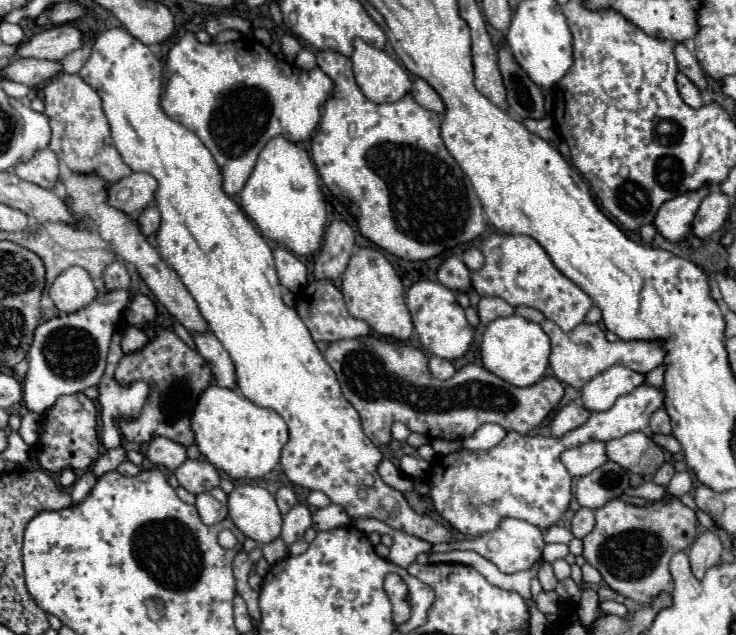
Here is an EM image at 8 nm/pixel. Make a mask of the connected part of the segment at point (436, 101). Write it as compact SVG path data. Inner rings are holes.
M414 79L410 95L412 95L412 97L416 99L416 103L422 105L424 109L430 109L430 111L434 111L434 113L442 113L442 111L444 111L444 103L442 103L440 95L438 95L424 79Z

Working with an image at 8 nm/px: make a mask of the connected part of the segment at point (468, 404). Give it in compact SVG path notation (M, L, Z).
M376 335L356 337L356 339L348 339L348 341L334 341L324 351L324 359L336 373L344 397L360 413L364 435L376 447L390 443L390 427L396 421L402 421L404 425L408 425L410 431L426 435L428 439L466 439L482 423L498 423L506 431L528 433L530 429L540 425L542 419L548 413L552 413L558 407L560 399L564 397L562 383L552 375L542 377L538 383L534 383L530 387L514 387L514 385L502 381L500 377L492 375L490 371L486 371L482 365L474 365L474 363L464 365L460 371L456 371L454 377L450 377L446 381L438 381L430 375L426 355L420 349L400 343L400 341L386 341Z

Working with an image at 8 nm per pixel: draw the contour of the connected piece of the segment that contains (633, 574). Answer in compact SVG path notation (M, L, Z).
M616 499L596 509L596 527L582 539L582 557L600 571L604 583L618 595L630 597L636 603L648 603L662 591L672 593L674 581L668 563L674 553L688 549L694 537L696 515L680 499L652 503L650 507L636 507Z

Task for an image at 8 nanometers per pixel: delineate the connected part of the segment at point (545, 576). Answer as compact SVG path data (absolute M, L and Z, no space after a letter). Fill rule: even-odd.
M544 563L538 571L538 579L540 579L540 585L542 589L548 589L548 587L556 587L558 579L554 577L554 571L552 571L552 565L550 563Z

